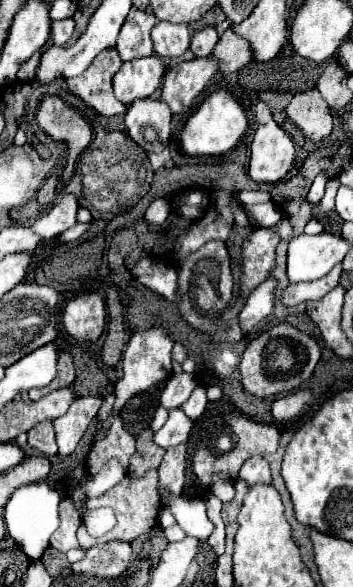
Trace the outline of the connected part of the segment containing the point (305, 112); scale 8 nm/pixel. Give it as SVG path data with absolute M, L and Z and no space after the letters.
M316 88L294 94L286 108L288 118L312 140L322 140L332 132L332 114Z

